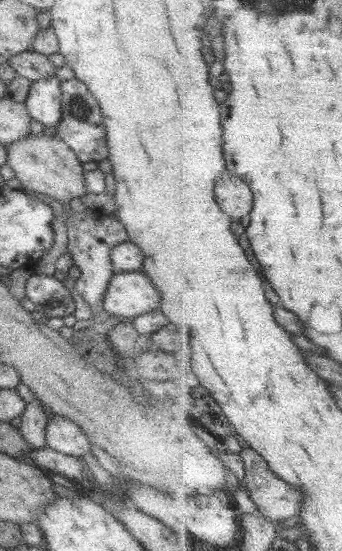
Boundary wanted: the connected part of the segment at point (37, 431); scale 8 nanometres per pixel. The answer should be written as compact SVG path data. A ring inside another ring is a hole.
M35 397L25 405L21 413L19 434L24 438L30 448L45 448L45 425L47 410Z

